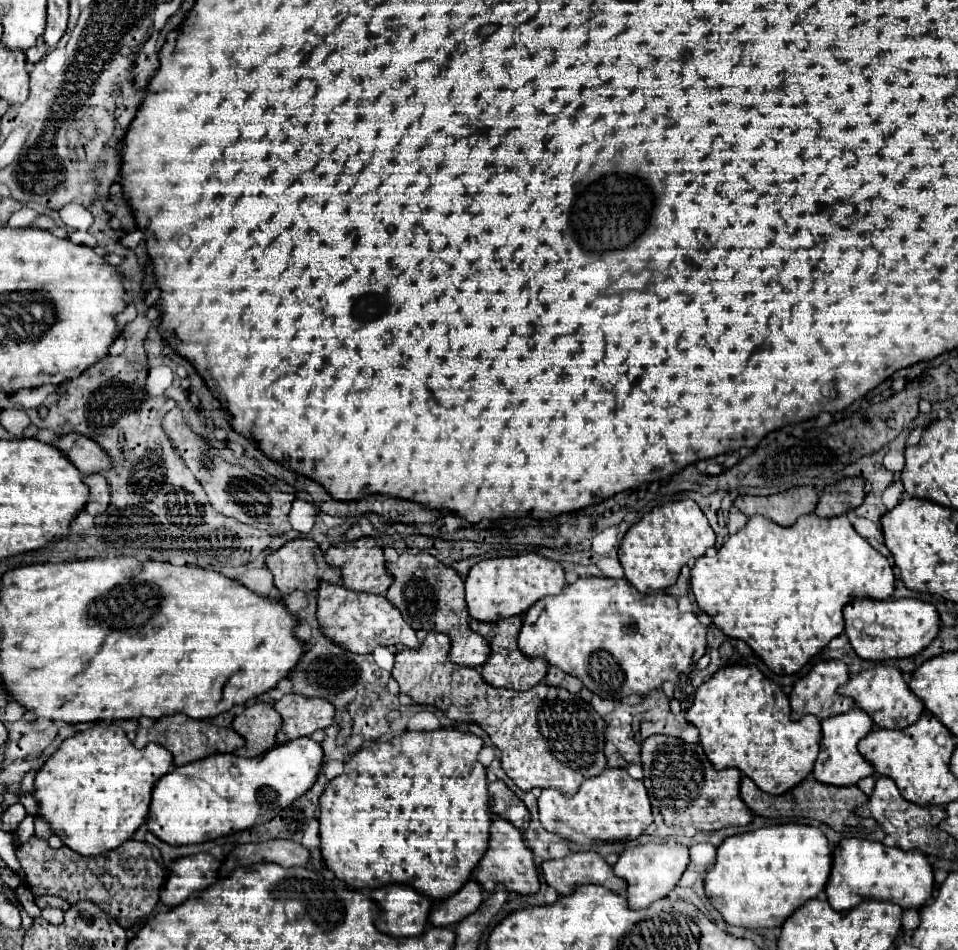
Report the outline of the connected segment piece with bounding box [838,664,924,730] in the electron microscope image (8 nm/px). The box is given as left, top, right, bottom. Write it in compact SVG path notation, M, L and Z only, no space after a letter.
M876 664L874 668L864 670L858 676L850 678L850 682L846 682L842 688L838 688L838 694L850 696L860 710L870 714L872 722L878 728L890 728L890 730L906 728L906 726L914 724L922 716L922 712L924 712L922 700L916 698L910 692L908 684L902 678L902 672L898 668L886 666L886 664Z

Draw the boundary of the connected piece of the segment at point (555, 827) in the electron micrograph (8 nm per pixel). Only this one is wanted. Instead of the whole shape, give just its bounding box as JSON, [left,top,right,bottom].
[538,768,654,844]

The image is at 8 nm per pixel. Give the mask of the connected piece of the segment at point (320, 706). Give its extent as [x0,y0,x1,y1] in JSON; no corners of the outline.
[274,694,334,744]

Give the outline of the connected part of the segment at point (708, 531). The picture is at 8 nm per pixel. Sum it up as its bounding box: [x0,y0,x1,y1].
[618,500,716,594]

